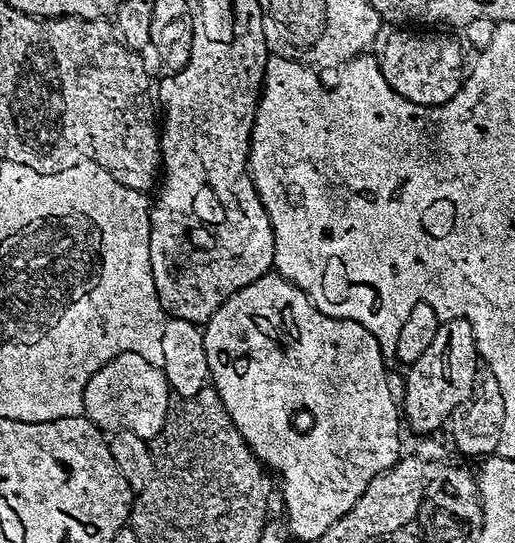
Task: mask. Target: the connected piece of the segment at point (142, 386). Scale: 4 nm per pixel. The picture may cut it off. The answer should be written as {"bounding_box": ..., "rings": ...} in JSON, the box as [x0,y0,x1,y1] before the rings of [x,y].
{"bounding_box":[83,352,173,442],"rings":[[[126,352],[125,354],[117,354],[113,359],[102,364],[87,379],[87,385],[83,391],[83,411],[87,419],[95,423],[100,430],[106,430],[108,433],[137,434],[137,438],[149,442],[163,429],[167,407],[171,405],[172,399],[173,393],[167,387],[167,379],[162,367],[153,362],[145,362],[145,358],[141,358],[139,354]]]}

